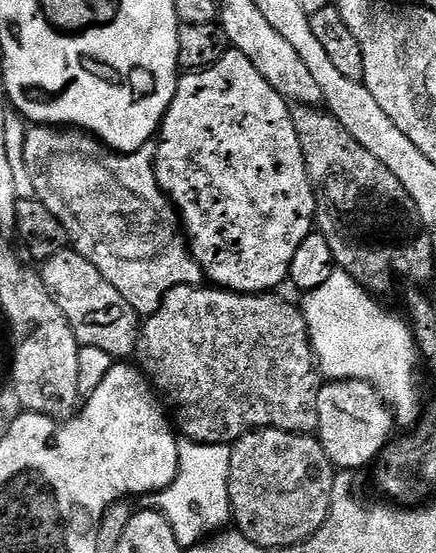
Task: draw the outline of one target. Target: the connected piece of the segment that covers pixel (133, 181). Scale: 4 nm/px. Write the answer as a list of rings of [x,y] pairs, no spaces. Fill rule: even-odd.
[[[52,125],[30,127],[20,143],[24,147],[24,167],[28,167],[28,179],[32,179],[36,200],[60,219],[73,249],[84,255],[84,259],[128,299],[137,313],[155,313],[172,287],[203,284],[204,274],[190,253],[180,214],[156,179],[153,144],[134,153],[116,153],[81,129]]]

